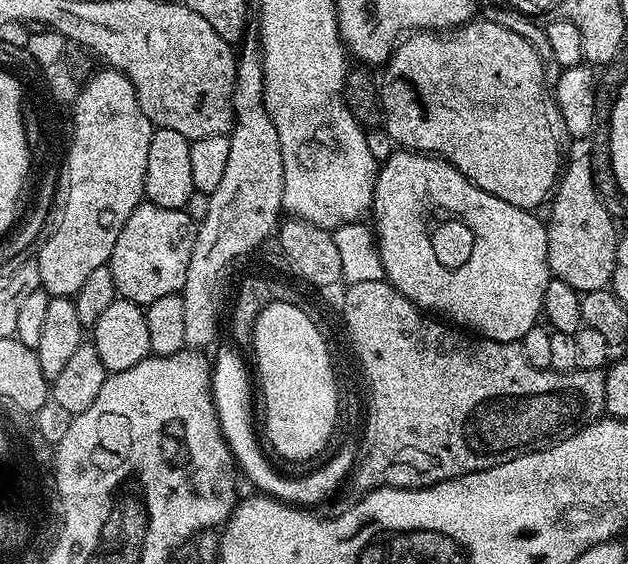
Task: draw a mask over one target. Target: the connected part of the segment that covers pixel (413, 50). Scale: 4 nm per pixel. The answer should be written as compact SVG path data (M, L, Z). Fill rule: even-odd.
M471 20L463 26L455 26L452 30L439 30L437 32L414 32L403 37L390 51L390 58L384 63L380 74L380 101L382 103L382 120L384 129L390 133L392 140L401 149L419 154L429 154L436 158L443 158L463 174L476 188L504 200L521 210L537 211L542 201L545 203L551 197L556 183L560 177L560 162L558 166L558 138L554 135L554 126L546 115L546 102L548 106L547 88L542 75L542 62L532 44L523 36L509 31L505 24L498 22L477 22Z

